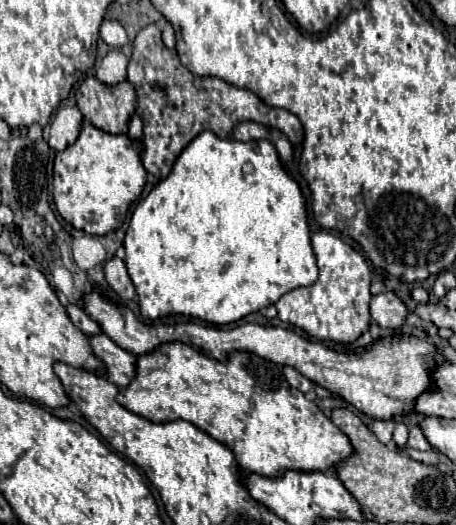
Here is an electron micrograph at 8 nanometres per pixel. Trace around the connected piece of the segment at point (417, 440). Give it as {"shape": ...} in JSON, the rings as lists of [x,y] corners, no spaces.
{"shape":[[[411,424],[409,426],[409,440],[403,448],[417,448],[417,450],[433,450],[431,444],[427,442],[423,430],[419,428],[419,424]]]}

